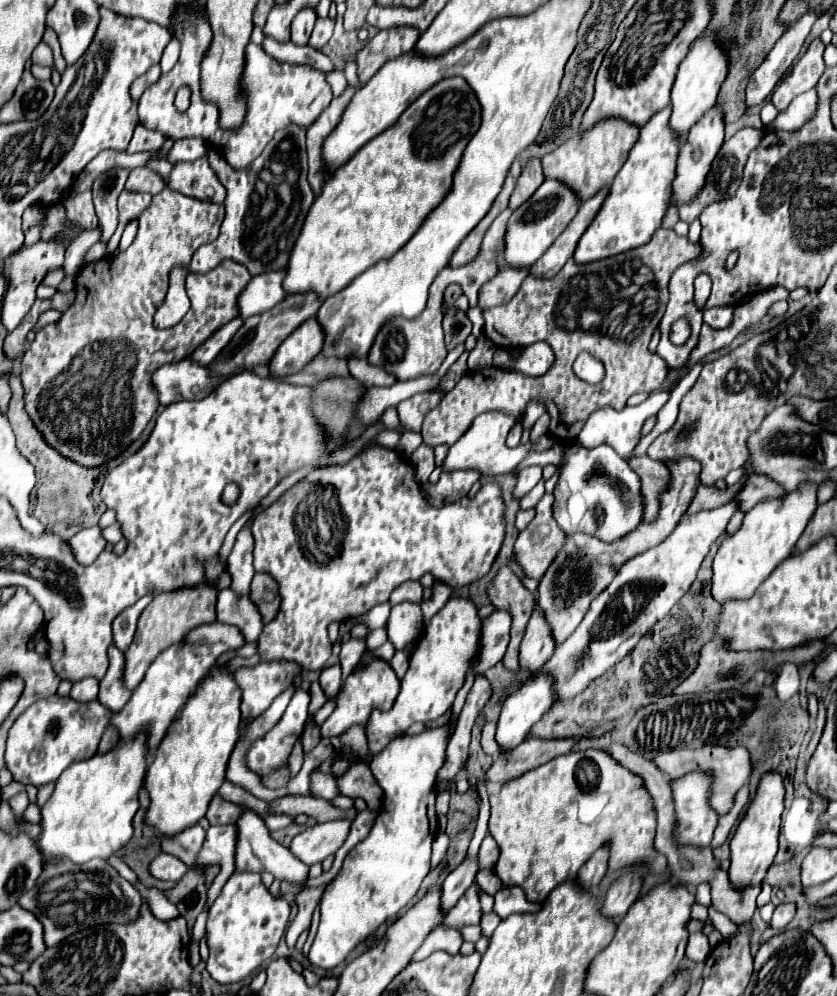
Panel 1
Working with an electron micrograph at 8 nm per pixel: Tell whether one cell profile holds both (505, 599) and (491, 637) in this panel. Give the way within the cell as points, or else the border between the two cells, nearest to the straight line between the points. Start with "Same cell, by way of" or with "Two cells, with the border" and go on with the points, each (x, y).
Two cells, with the border (496, 610), (507, 610), (509, 611), (512, 617), (510, 643), (507, 647), (505, 656), (503, 657), (502, 661)

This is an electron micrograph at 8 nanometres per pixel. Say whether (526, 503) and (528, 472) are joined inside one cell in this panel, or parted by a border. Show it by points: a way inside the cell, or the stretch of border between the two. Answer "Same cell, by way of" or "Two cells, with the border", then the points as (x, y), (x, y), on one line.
Two cells, with the border (518, 500), (521, 499), (521, 497), (527, 495), (527, 493), (529, 493), (539, 483), (539, 481), (541, 481), (542, 477)

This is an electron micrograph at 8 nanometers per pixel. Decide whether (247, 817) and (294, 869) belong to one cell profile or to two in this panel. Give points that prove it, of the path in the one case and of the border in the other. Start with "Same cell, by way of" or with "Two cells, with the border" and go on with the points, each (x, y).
Same cell, by way of (278, 867)

